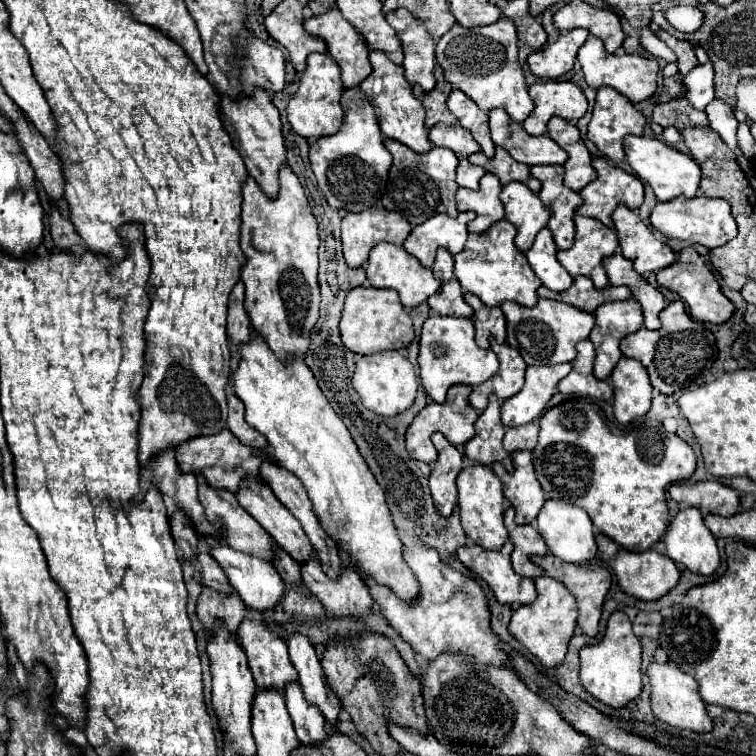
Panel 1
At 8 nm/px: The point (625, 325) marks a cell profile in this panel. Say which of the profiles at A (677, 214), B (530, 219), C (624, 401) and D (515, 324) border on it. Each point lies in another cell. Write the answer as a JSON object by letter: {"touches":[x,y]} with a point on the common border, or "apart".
{"A":"apart","B":"apart","C":{"touches":[614,367]},"D":{"touches":[593,326]}}

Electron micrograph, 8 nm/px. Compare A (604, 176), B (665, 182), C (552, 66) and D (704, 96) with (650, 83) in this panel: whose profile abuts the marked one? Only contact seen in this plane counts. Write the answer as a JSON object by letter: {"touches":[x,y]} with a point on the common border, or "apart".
{"A":"apart","B":"apart","C":{"touches":[580,46]},"D":"apart"}

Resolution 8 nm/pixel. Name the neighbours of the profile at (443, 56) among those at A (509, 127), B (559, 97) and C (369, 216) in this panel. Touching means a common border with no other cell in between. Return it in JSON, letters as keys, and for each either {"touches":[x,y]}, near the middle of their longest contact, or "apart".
{"A":{"touches":[506,114]},"B":{"touches":[533,103]},"C":"apart"}

